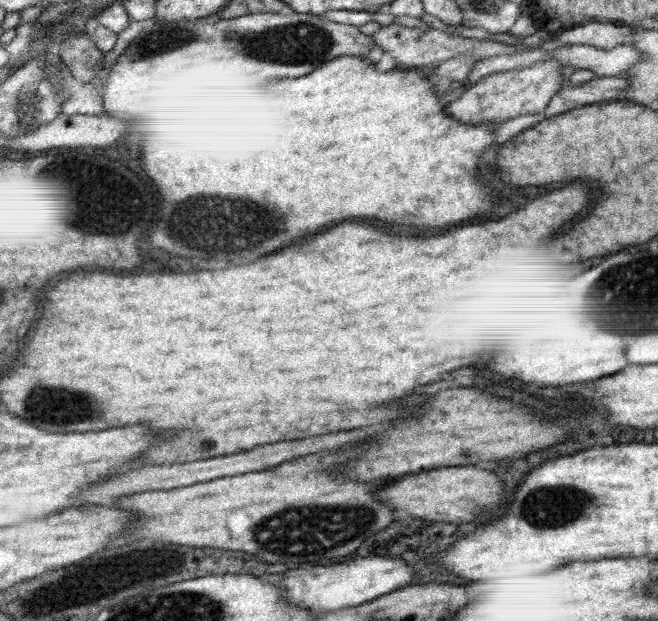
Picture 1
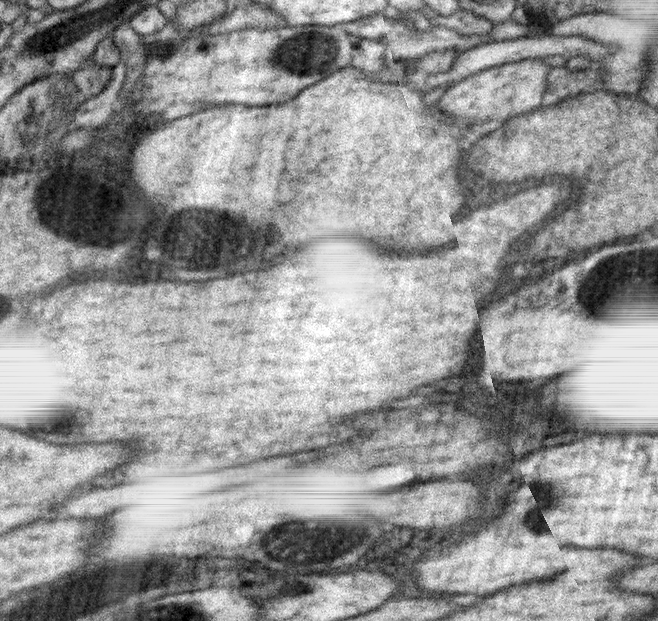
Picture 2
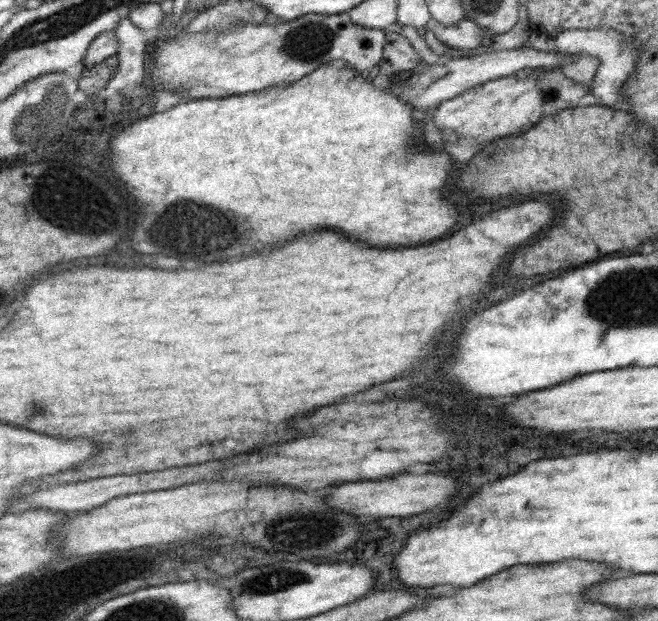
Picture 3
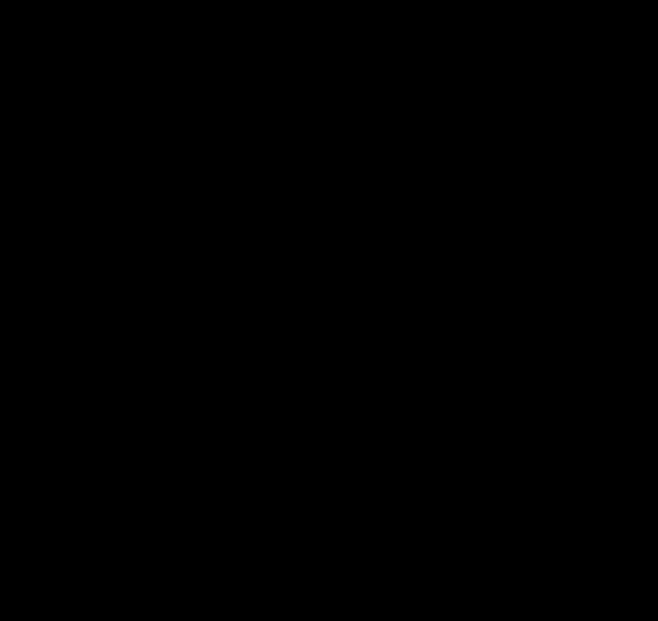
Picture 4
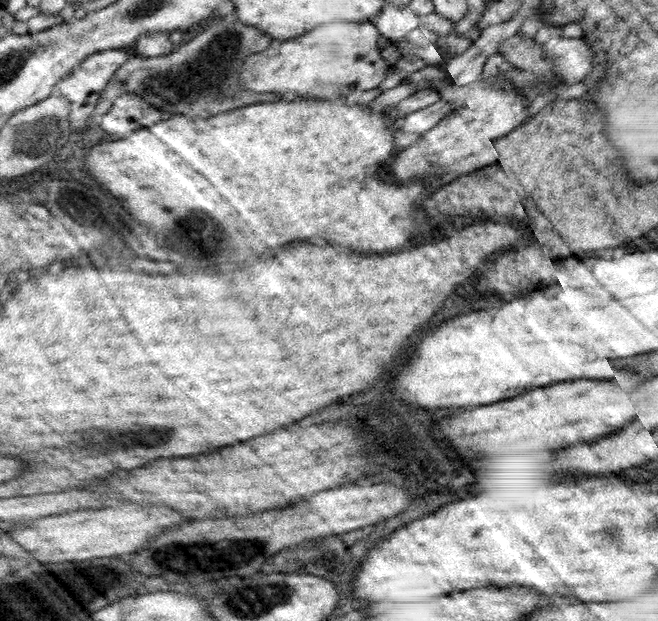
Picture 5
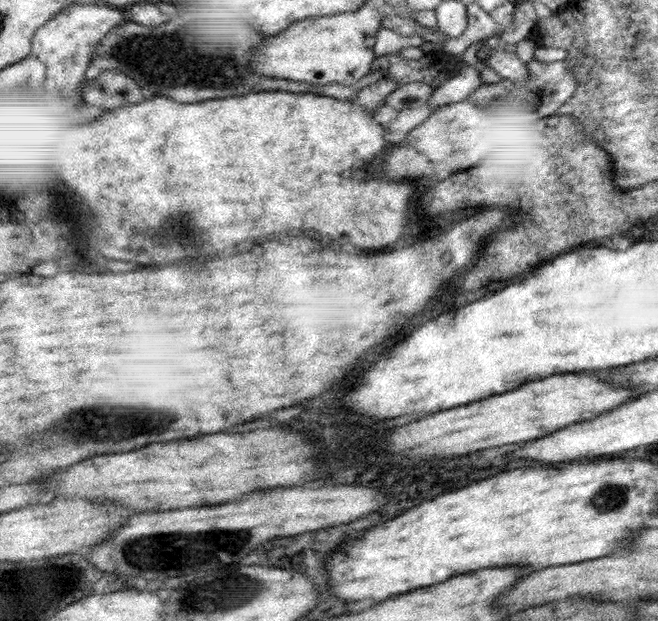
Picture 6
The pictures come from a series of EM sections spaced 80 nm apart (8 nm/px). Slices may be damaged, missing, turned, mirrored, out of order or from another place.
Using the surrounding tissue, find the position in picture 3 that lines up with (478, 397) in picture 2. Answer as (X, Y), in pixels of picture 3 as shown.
(474, 386)

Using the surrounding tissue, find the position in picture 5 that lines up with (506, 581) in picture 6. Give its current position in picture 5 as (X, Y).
(503, 608)

